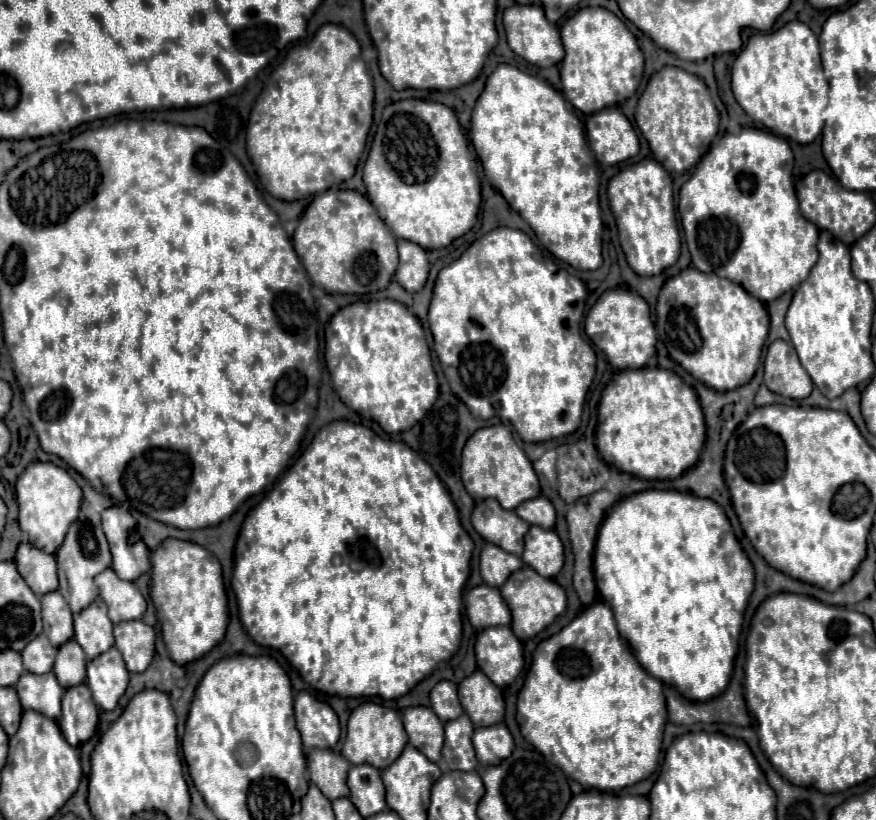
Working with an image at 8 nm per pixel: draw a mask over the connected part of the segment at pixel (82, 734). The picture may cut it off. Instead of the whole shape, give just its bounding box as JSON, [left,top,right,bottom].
[58,684,98,746]

